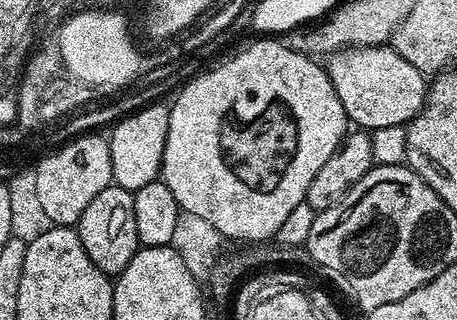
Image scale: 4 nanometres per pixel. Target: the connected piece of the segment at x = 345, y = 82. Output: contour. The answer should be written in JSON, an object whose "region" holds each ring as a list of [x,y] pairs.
{"region":[[[392,46],[351,47],[336,55],[328,56],[327,70],[329,79],[333,82],[335,93],[339,93],[339,101],[345,110],[346,120],[358,128],[370,133],[387,126],[408,125],[420,113],[424,106],[427,92],[427,79],[422,71],[415,69],[411,61],[403,61]]]}

